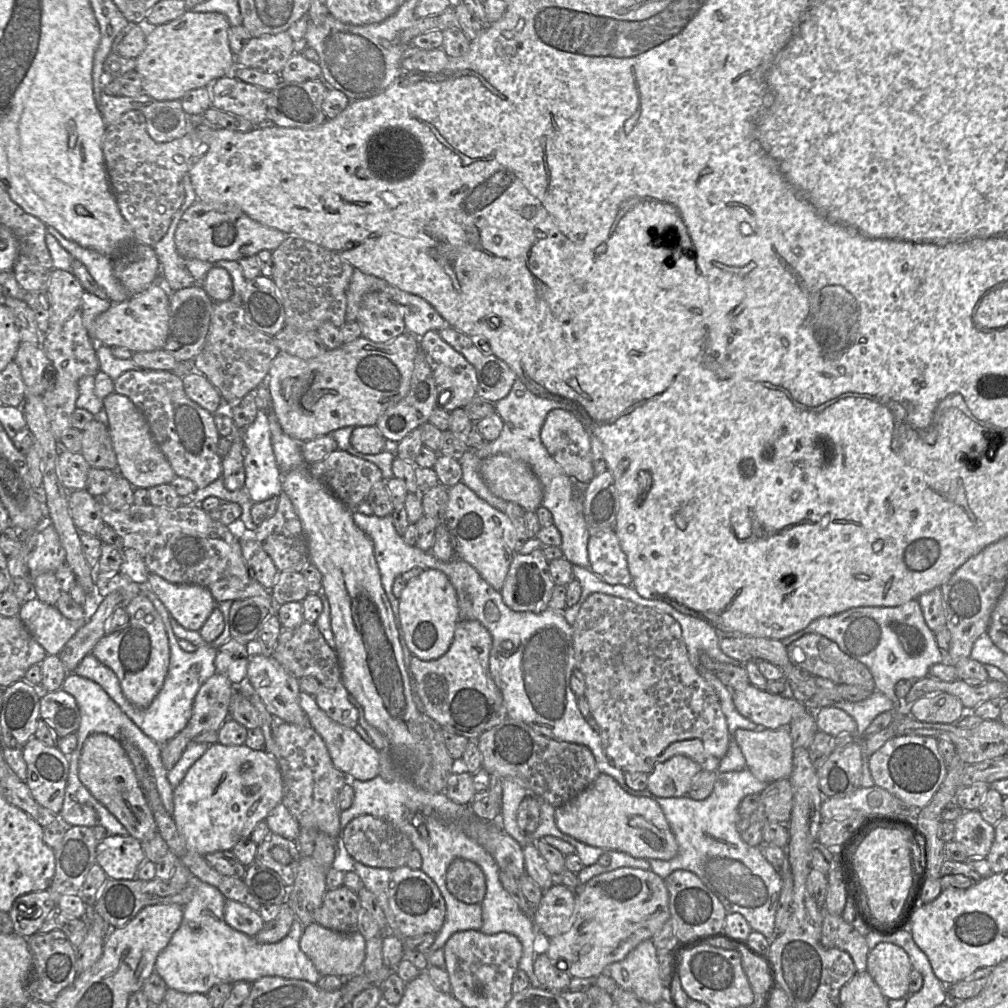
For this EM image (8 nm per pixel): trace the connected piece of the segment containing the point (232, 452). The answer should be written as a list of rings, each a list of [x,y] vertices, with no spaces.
[[[236,430],[229,452],[222,458],[222,478],[225,488],[235,491],[245,486],[244,446],[242,431]]]

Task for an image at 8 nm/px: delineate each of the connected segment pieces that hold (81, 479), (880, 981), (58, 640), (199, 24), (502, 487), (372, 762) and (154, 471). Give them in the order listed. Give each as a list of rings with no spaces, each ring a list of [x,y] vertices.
[[[60,448],[56,473],[67,491],[86,490],[87,474],[91,466],[80,452],[71,452]]]
[[[880,942],[868,954],[867,971],[887,999],[907,998],[911,970],[907,952],[896,944]]]
[[[31,596],[24,601],[17,615],[47,655],[58,655],[68,640],[87,623],[70,620],[56,606],[47,605]]]
[[[187,10],[171,22],[149,28],[146,47],[136,58],[135,70],[142,77],[143,94],[157,101],[181,100],[189,91],[225,77],[235,62],[229,45],[230,27],[222,13]]]
[[[498,454],[483,459],[480,471],[495,496],[518,504],[525,511],[536,512],[541,506],[542,485],[526,463]]]
[[[301,691],[300,705],[310,719],[311,726],[322,737],[333,764],[345,775],[351,775],[360,781],[367,781],[379,775],[380,751],[369,745],[357,733],[355,728],[343,726],[332,720],[317,704],[315,697]]]
[[[112,392],[103,400],[108,417],[108,429],[117,457],[117,471],[135,488],[149,489],[170,484],[176,474],[154,440],[149,424],[141,410],[125,395]]]

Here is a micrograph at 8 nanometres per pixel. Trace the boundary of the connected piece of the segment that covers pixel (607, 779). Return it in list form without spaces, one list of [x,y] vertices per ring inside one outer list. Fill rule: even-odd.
[[[599,774],[587,789],[556,808],[555,821],[563,833],[582,843],[625,852],[635,858],[670,860],[678,853],[678,843],[661,806],[650,798],[630,795],[607,774]]]

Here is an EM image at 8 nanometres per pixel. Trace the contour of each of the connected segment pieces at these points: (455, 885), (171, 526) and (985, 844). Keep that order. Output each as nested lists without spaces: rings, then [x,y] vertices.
[[[456,858],[446,872],[449,892],[466,904],[481,904],[486,894],[486,882],[482,869],[474,862]]]
[[[99,499],[100,503],[100,510],[101,510],[101,517],[103,519],[103,522],[105,525],[111,527],[122,539],[123,542],[123,547],[124,549],[126,548],[132,548],[136,550],[143,561],[145,562],[148,570],[150,573],[155,573],[158,576],[164,578],[170,583],[173,584],[195,584],[195,585],[200,585],[205,588],[207,588],[214,600],[217,603],[221,603],[223,601],[235,601],[235,600],[240,600],[240,599],[246,599],[246,598],[251,598],[251,597],[262,597],[262,598],[270,598],[270,591],[265,589],[254,577],[251,569],[247,565],[243,555],[242,555],[242,549],[240,545],[240,538],[248,536],[248,534],[238,534],[235,531],[231,531],[228,526],[225,526],[215,520],[213,520],[208,512],[206,512],[203,508],[201,508],[200,505],[180,505],[177,508],[163,508],[163,507],[158,507],[158,506],[153,506],[153,505],[137,505],[137,504],[131,504],[127,507],[124,507],[120,510],[113,510],[111,509],[107,504],[105,504],[101,499]]]
[[[964,811],[954,821],[954,842],[964,847],[969,858],[986,858],[994,841],[994,827],[976,811]]]

